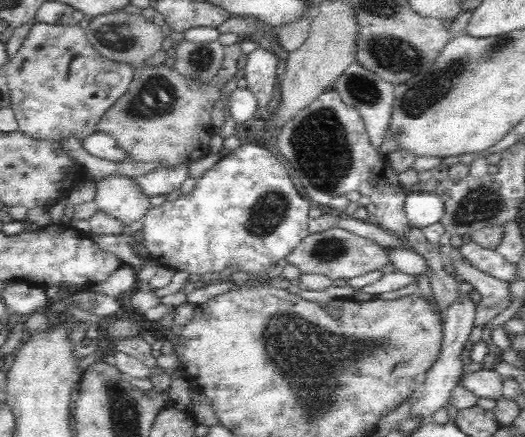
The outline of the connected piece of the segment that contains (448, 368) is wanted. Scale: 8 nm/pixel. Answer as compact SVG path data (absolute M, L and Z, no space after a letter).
M463 280L458 283L458 298L443 311L443 339L437 359L426 371L425 382L418 391L417 403L411 408L409 417L419 417L428 421L436 411L446 406L451 397L451 391L455 389L460 381L459 377L464 374L463 359L461 353L469 341L469 333L474 326L476 316L476 304L471 300L471 291L474 287Z

